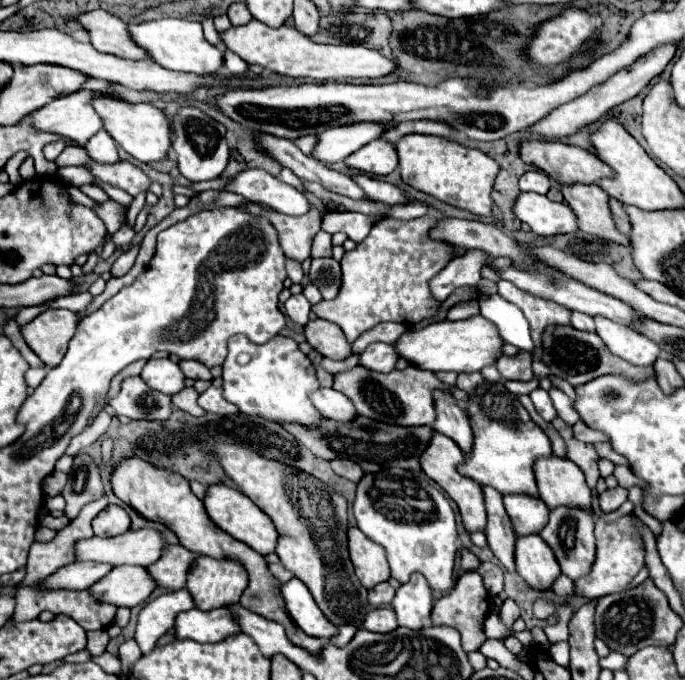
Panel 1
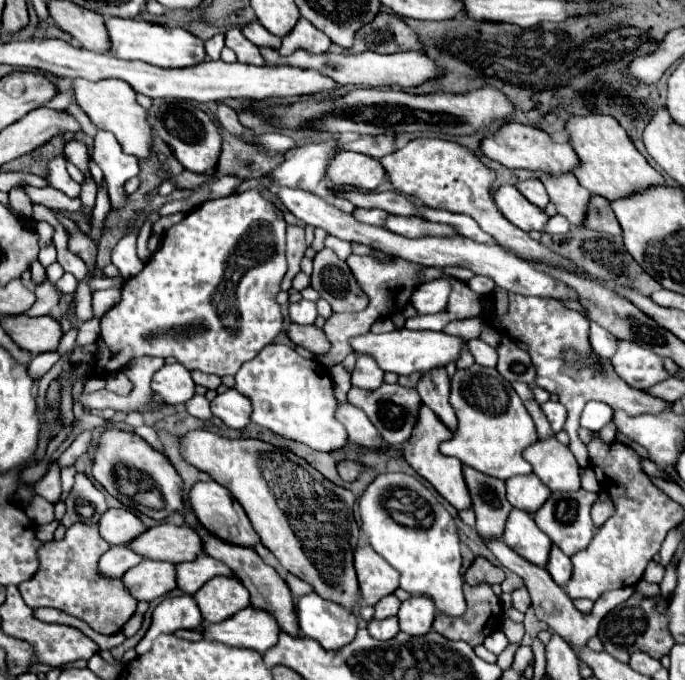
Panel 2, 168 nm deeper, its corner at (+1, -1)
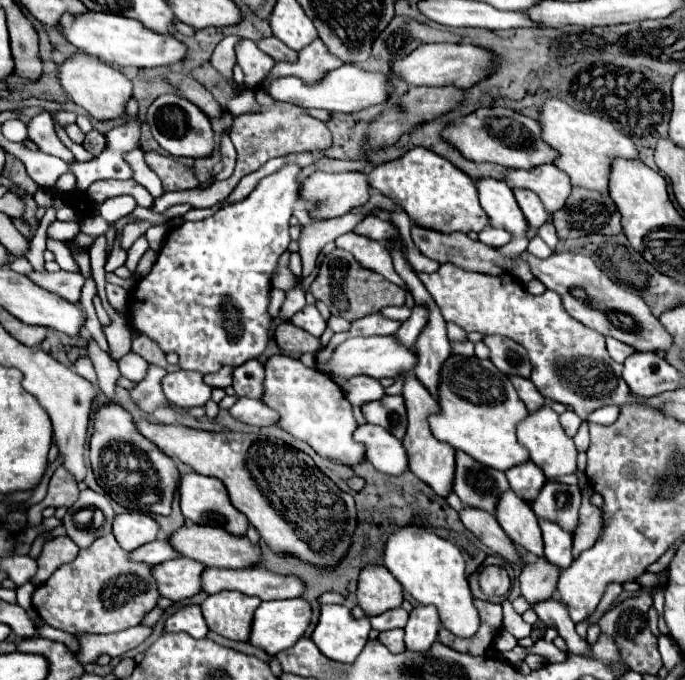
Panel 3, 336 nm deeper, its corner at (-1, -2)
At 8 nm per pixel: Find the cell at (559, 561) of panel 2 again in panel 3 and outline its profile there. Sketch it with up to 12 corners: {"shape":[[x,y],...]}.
{"shape":[[539,520],[545,558],[561,570],[573,562],[573,536]]}

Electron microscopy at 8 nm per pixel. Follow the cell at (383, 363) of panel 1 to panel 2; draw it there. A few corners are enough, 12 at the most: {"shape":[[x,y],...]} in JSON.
{"shape":[[357,357],[353,387],[375,391],[385,373],[371,357]]}

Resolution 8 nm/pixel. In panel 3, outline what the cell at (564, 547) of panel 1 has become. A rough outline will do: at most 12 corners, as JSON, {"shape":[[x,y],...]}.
{"shape":[[547,482],[531,504],[537,518],[575,534],[577,486]]}

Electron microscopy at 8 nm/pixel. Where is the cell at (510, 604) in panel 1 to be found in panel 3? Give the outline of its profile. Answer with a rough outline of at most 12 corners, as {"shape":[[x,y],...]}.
{"shape":[[545,558],[523,566],[521,596],[533,606],[553,596],[559,568]]}

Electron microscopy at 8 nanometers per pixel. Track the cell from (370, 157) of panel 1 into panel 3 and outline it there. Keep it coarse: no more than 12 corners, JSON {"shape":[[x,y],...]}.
{"shape":[[313,172],[301,198],[313,220],[369,200],[367,172]]}

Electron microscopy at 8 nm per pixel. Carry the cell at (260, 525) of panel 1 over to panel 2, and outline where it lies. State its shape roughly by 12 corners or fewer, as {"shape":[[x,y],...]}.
{"shape":[[217,481],[189,491],[197,521],[221,541],[259,541],[243,507]]}

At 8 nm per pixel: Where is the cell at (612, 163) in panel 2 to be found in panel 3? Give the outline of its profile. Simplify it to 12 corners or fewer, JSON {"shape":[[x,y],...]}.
{"shape":[[551,98],[543,140],[573,186],[609,192],[615,158],[639,160],[609,120]]}

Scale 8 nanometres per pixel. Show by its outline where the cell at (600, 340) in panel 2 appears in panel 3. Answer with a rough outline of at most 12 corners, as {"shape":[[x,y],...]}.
{"shape":[[605,338],[607,352],[615,362],[635,352],[631,346]]}

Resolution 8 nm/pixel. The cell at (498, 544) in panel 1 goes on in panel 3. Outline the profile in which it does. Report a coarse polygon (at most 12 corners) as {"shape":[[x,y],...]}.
{"shape":[[457,452],[453,492],[495,514],[505,474]]}

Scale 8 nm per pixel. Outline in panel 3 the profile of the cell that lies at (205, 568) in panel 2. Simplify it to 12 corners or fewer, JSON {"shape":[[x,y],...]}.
{"shape":[[263,566],[205,568],[203,592],[237,590],[261,600],[299,598],[301,580]]}

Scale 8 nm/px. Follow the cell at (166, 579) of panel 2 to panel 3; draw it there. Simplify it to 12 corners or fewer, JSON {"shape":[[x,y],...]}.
{"shape":[[175,558],[153,566],[157,590],[173,602],[201,592],[203,564]]}

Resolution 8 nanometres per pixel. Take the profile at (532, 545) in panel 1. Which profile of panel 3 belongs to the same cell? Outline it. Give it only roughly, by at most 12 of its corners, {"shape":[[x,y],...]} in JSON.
{"shape":[[511,490],[497,522],[515,544],[543,556],[539,520]]}

